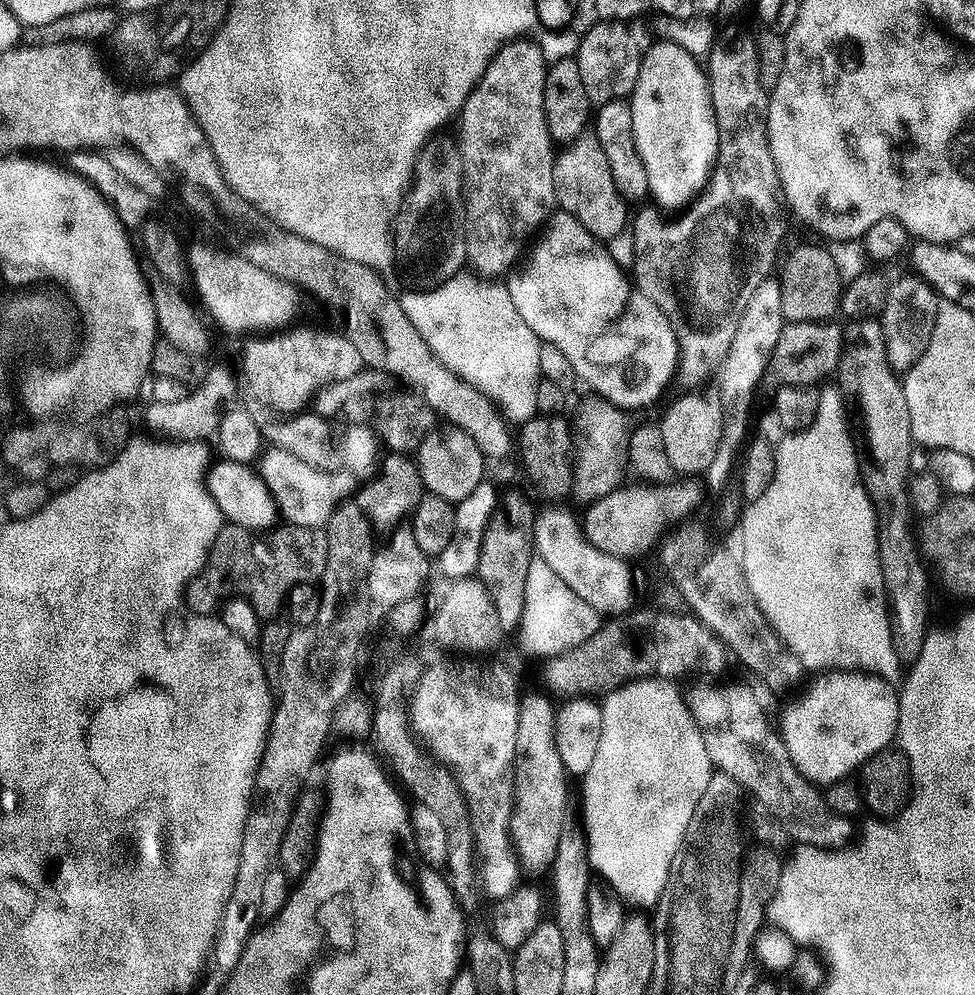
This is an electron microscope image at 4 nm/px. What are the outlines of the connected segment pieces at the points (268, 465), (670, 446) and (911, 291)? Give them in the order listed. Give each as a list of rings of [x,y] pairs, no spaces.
[[[269,447],[259,457],[258,473],[276,504],[277,513],[287,523],[298,526],[324,528],[336,505],[347,501],[354,492],[354,478],[349,472],[318,470],[306,462],[301,462],[299,458],[294,458],[294,454],[286,454],[286,450],[274,447]]]
[[[705,387],[703,390],[688,390],[685,396],[680,396],[664,412],[664,417],[658,420],[658,426],[662,430],[662,439],[666,442],[666,454],[670,457],[670,466],[673,473],[684,476],[696,476],[704,474],[714,461],[717,453],[718,442],[722,439],[722,398],[715,387]]]
[[[915,274],[893,279],[888,286],[886,306],[878,319],[886,338],[886,358],[890,358],[890,366],[896,373],[907,373],[926,354],[926,346],[930,346],[930,334],[934,334],[934,322],[938,322],[941,299],[925,280]]]

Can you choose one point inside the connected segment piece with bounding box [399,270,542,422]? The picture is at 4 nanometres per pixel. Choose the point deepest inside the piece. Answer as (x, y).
(469, 323)

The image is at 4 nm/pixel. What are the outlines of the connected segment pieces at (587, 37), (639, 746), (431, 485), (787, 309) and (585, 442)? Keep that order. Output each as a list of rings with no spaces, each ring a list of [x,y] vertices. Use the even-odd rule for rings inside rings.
[[[607,20],[590,26],[579,37],[574,58],[578,62],[578,70],[582,73],[582,86],[586,86],[586,94],[592,99],[593,105],[599,106],[611,100],[623,100],[631,97],[634,86],[638,82],[642,48],[641,45],[636,45],[636,40],[628,28],[631,27],[627,23],[619,20]]]
[[[631,680],[623,684],[618,690],[607,693],[603,697],[600,709],[602,710],[602,734],[598,738],[598,751],[594,753],[594,762],[590,762],[590,770],[586,770],[582,777],[584,785],[580,788],[580,812],[584,815],[584,840],[588,843],[587,867],[593,873],[597,872],[614,891],[621,901],[628,904],[655,905],[662,890],[666,886],[666,878],[670,874],[670,866],[682,846],[682,838],[686,834],[686,826],[690,826],[690,818],[694,818],[694,810],[698,806],[698,798],[702,798],[707,784],[714,771],[710,762],[710,754],[706,754],[704,732],[696,719],[692,717],[689,701],[679,692],[677,685],[670,680]]]
[[[437,426],[420,443],[420,447],[414,453],[416,469],[420,472],[420,477],[424,483],[425,493],[446,498],[454,506],[460,503],[466,494],[474,491],[474,486],[485,483],[484,467],[486,461],[482,450],[460,428],[451,426]]]
[[[804,244],[796,248],[788,256],[788,261],[779,269],[780,284],[778,290],[782,294],[782,310],[785,321],[814,322],[815,320],[831,321],[840,307],[842,279],[836,260],[824,248],[816,244]]]
[[[599,398],[592,401],[584,408],[578,424],[578,451],[574,456],[576,466],[575,495],[581,496],[585,502],[593,502],[610,494],[622,484],[620,472],[624,470],[623,462],[628,454],[628,434],[630,423],[621,409]]]

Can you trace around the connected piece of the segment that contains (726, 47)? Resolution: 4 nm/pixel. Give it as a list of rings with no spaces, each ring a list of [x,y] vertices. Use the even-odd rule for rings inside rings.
[[[736,36],[733,40],[726,41],[725,44],[720,44],[720,42],[713,43],[712,48],[709,49],[706,55],[706,71],[708,73],[708,85],[710,86],[710,98],[714,106],[714,118],[718,128],[718,142],[720,143],[716,154],[716,162],[711,175],[707,178],[707,183],[704,184],[699,195],[680,212],[682,213],[681,216],[676,216],[673,220],[667,220],[662,214],[664,212],[656,206],[642,209],[637,216],[635,213],[630,220],[632,252],[636,255],[632,260],[633,273],[631,272],[634,277],[635,287],[643,292],[646,298],[650,298],[650,302],[654,306],[658,306],[658,310],[662,310],[662,314],[666,314],[666,318],[671,322],[676,341],[680,347],[678,376],[681,381],[684,379],[688,386],[703,385],[705,383],[703,380],[711,372],[713,375],[719,369],[720,363],[728,357],[730,342],[734,342],[734,330],[738,330],[738,322],[746,310],[746,302],[750,302],[750,298],[754,298],[754,294],[765,287],[764,279],[771,274],[772,267],[774,267],[773,272],[777,267],[776,255],[780,252],[780,243],[784,240],[784,231],[788,228],[788,220],[790,221],[790,213],[784,202],[784,191],[778,178],[778,166],[774,166],[774,154],[770,154],[770,138],[768,137],[768,97],[770,92],[769,89],[762,86],[760,81],[756,40],[752,36],[751,38],[748,36]]]

